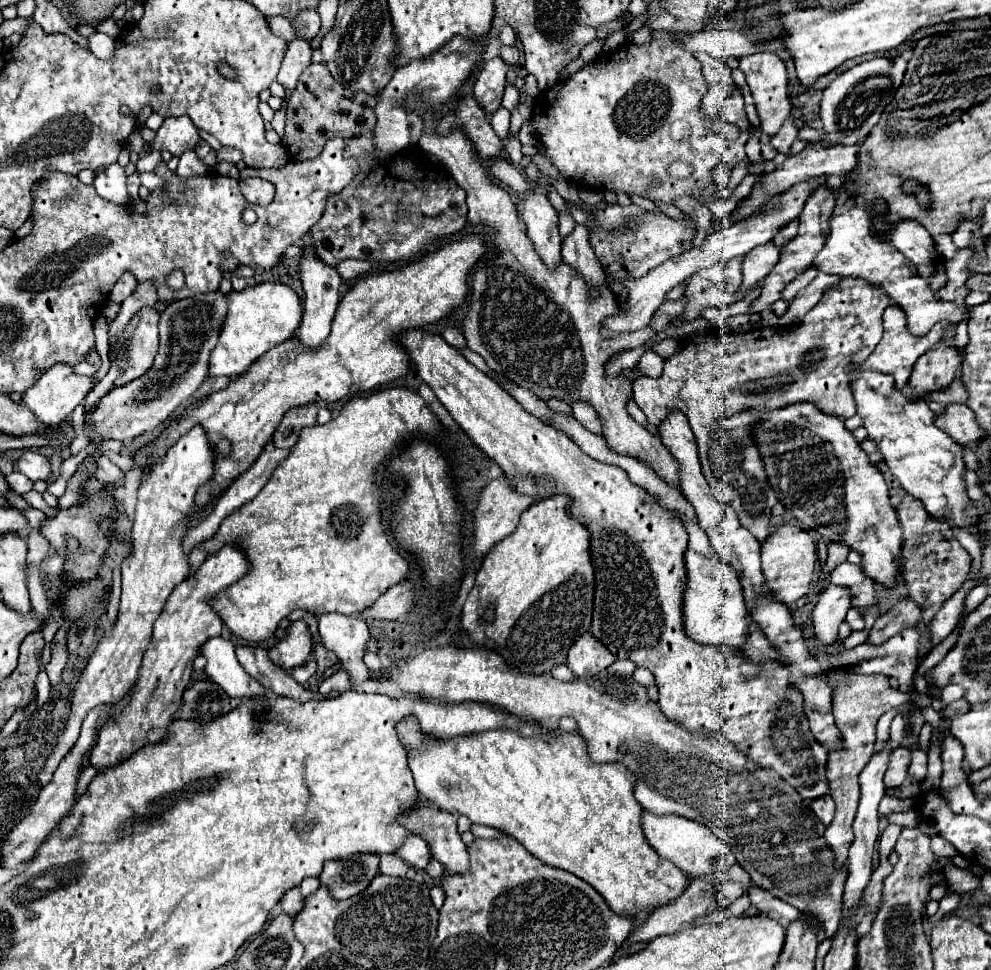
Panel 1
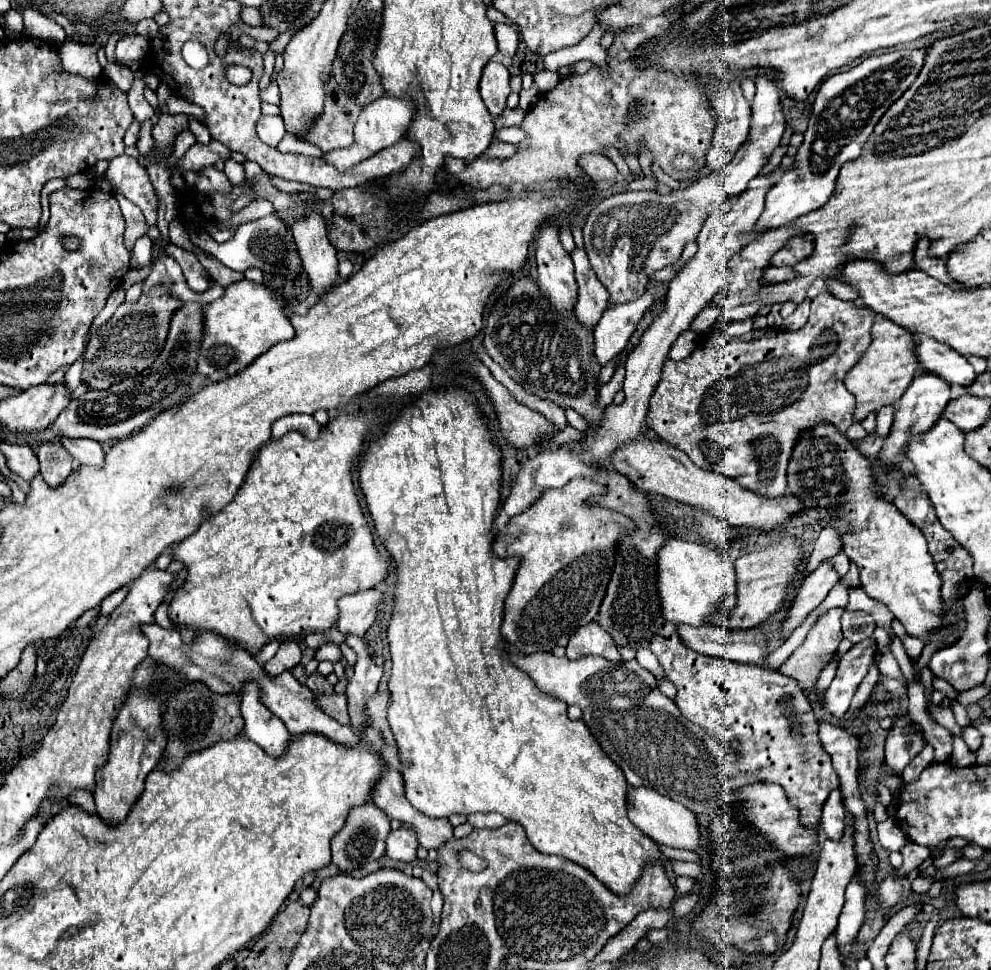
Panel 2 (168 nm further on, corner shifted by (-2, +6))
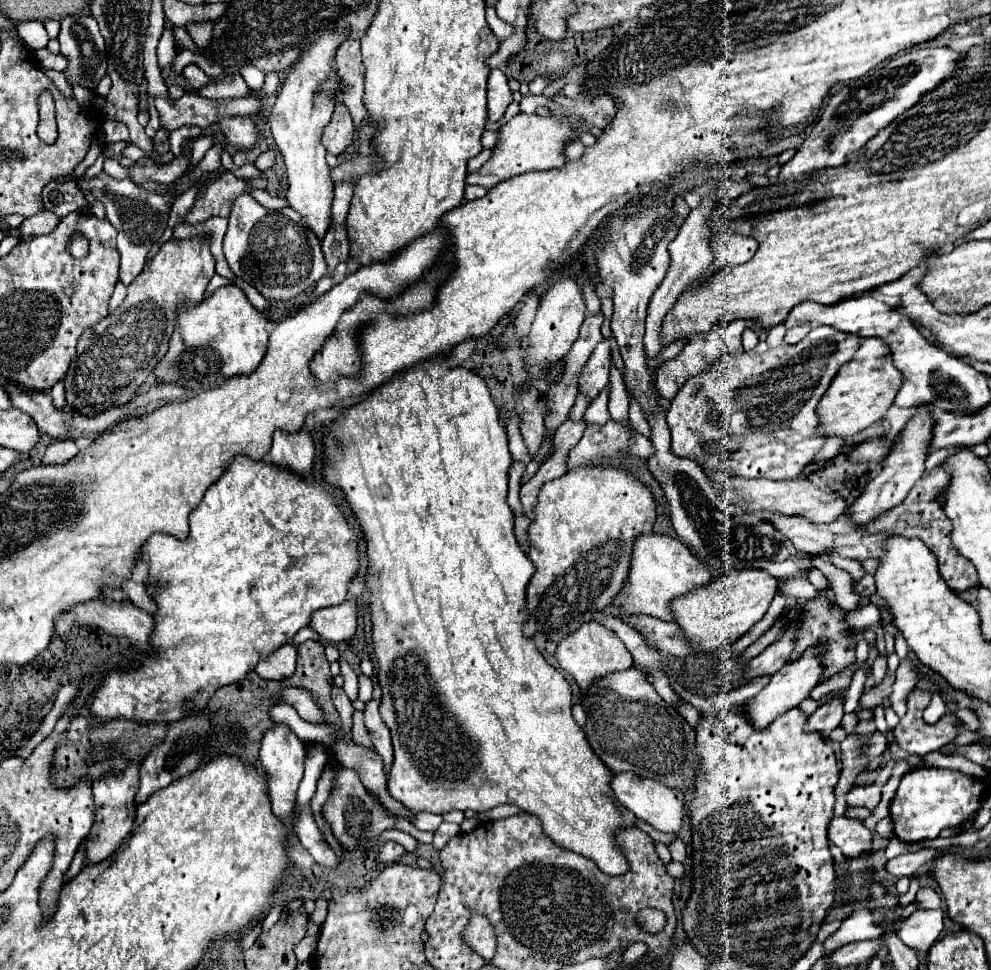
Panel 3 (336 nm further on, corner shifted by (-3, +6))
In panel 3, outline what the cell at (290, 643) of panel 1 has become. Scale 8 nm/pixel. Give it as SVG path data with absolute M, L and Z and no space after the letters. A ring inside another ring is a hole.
M283 644L269 658L261 660L257 664L255 672L265 680L285 680L295 672L295 660L297 660L295 646L293 644Z

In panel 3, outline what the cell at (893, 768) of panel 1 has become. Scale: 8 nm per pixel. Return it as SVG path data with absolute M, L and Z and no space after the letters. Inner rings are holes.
M913 690L907 698L907 714L895 726L895 742L909 754L923 756L939 750L945 742L955 738L955 716L947 714L937 724L929 726L923 722L923 710L927 708L931 694L927 690Z

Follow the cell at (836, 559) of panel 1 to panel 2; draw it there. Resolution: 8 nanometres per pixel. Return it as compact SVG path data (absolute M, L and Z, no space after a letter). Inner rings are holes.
M822 562L808 578L804 578L788 610L788 616L780 628L780 634L784 640L788 640L790 634L806 620L806 616L828 596L828 592L832 590L834 584L838 584L838 580L840 576L828 562Z

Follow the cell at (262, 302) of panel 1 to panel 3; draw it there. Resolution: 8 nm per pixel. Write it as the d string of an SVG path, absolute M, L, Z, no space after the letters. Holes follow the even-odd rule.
M221 286L201 304L179 310L169 350L155 366L153 376L157 382L179 382L187 388L201 388L221 384L231 376L251 374L267 352L269 322L239 286Z

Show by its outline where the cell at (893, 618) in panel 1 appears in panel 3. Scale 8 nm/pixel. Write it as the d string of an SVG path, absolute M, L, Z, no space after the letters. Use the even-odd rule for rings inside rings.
M837 694L831 698L831 702L821 704L811 716L809 722L805 726L807 732L821 732L821 734L829 734L833 728L839 726L841 718L843 718L843 706L841 706L841 698L843 694Z

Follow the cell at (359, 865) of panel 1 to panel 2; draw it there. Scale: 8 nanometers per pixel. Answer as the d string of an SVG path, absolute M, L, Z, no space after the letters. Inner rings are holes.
M366 802L364 806L354 806L348 814L344 828L332 838L332 864L336 864L340 870L354 870L360 868L362 864L382 858L388 834L390 834L390 818L388 814L384 814L382 808L378 808L372 802Z

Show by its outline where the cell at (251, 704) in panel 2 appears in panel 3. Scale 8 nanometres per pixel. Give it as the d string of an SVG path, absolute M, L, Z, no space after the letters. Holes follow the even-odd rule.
M275 724L269 730L265 730L259 750L261 766L269 780L269 794L273 804L273 814L279 818L289 820L295 808L295 796L299 782L303 778L303 760L305 760L305 744L293 734L293 730L287 724Z

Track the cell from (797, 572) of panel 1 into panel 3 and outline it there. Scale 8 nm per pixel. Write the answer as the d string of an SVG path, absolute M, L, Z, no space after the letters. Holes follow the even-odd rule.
M733 570L733 574L713 578L709 586L697 588L687 596L675 598L671 608L675 614L675 622L681 626L691 646L697 652L713 652L735 644L743 634L747 634L747 630L765 616L775 592L777 580L765 570Z

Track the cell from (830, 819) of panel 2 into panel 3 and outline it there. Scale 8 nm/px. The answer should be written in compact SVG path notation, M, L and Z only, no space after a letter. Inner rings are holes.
M833 816L829 826L829 840L841 848L847 858L855 858L861 852L871 850L871 832L863 826L863 822L855 822L847 816Z

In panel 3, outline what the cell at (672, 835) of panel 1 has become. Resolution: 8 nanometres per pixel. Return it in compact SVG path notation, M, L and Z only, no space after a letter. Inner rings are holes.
M621 772L621 774L613 774L611 780L611 788L617 796L617 800L629 808L639 820L651 824L653 828L657 828L659 832L669 832L669 834L679 834L683 830L683 818L685 818L685 800L683 800L683 792L675 790L675 788L667 788L661 782L649 780L649 778L639 778L633 772Z

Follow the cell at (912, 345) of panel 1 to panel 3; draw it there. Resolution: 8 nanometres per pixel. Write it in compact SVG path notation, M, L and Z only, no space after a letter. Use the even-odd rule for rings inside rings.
M865 338L859 346L857 354L841 366L837 376L833 378L829 390L823 394L817 414L821 418L821 432L827 436L853 436L863 428L879 422L889 406L897 390L901 388L901 370L893 366L893 356L881 338Z

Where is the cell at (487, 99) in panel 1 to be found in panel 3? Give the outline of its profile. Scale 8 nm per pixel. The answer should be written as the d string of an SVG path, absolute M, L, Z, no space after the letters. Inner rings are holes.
M493 68L489 74L487 82L487 110L489 110L489 120L497 122L503 114L505 108L513 102L513 94L507 86L507 76L499 70Z

